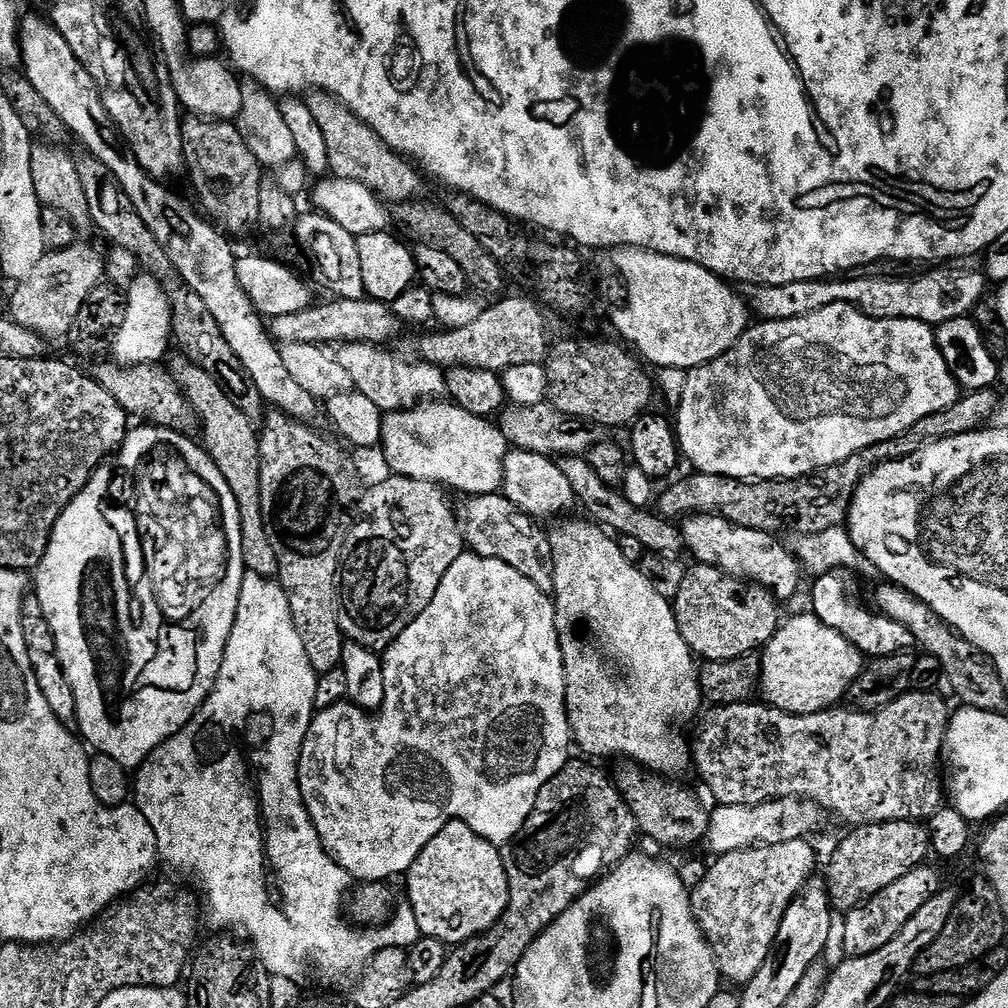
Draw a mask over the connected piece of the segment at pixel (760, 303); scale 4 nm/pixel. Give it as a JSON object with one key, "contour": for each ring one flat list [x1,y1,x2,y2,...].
{"contour":[[983,271,977,272,936,272,933,276,916,276,913,280,887,280,884,276,860,276,857,280,852,278,828,278,823,280,803,280,802,282,790,282,782,286,770,286,761,284,747,293,746,303,753,313,756,312,761,321,765,320,799,320,806,314,814,314,814,310,822,310,831,304,853,304,867,316,893,320,917,320,923,324,939,326,950,322,959,316,969,315,972,307,984,296,984,284,986,276]]}

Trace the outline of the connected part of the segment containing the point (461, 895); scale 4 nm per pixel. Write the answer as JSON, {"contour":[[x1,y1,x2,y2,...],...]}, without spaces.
{"contour":[[452,820,446,826,442,826,442,830,438,830,438,834,434,834,430,838,430,842,426,842,426,846,418,854,418,858,414,858,414,862,406,869,406,881,408,880,408,904,412,907,412,916,416,919,416,924,420,927,419,935,430,939,440,939,447,946,457,946,464,944,467,940,473,939,484,932,488,932,502,918,502,914,508,905,508,879,506,878,506,870,504,869,504,857,501,849,495,844,491,844,486,838,478,835,473,828,466,826,466,822,461,820]]}

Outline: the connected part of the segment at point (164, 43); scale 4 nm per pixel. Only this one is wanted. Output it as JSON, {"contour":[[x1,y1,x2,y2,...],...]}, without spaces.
{"contour":[[154,2,150,4,150,14,146,17,146,26,148,30,154,34,157,42,162,48,162,52,166,58,168,73,172,86,177,94,179,105,193,115,202,116,207,119,220,119,233,121,239,117,243,108,243,102,240,92,240,82,237,81,237,75,229,70,229,67,211,58,198,58,196,62,190,64,184,62,184,44,186,42,186,22,184,18,176,18,174,10,168,16,168,20,164,20,162,24,162,16,154,18]]}

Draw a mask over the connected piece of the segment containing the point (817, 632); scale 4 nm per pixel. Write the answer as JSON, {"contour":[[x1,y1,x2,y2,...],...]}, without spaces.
{"contour":[[814,614,796,616,793,620,785,619,771,640,764,645,760,656,760,682,758,692,763,703,771,708,789,712,795,716,809,716,815,712,824,712,833,707,832,700,832,640,834,634,830,626,822,623]]}

